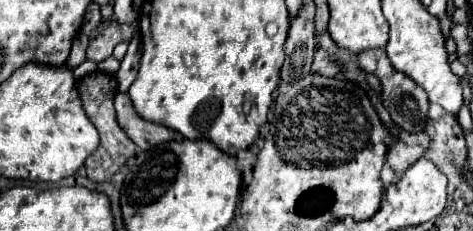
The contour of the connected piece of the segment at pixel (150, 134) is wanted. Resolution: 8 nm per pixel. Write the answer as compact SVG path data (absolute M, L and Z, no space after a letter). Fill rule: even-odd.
M127 92L115 94L115 110L117 110L119 124L141 150L149 150L151 146L157 146L161 142L175 138L175 132L171 128L159 126L157 122L147 122L145 118L139 118L139 114L135 114L135 110L131 106L131 98Z

